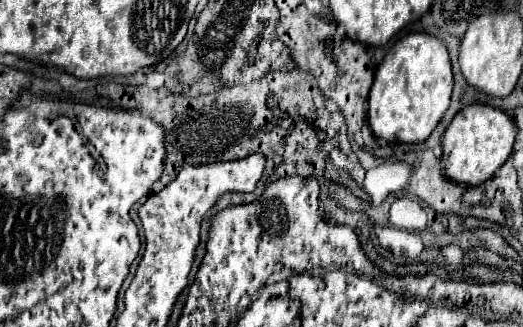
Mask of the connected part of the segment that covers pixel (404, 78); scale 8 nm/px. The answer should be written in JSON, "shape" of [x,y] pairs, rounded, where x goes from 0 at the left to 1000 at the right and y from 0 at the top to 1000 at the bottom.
{"shape":[[[784,101],[757,125],[723,199],[704,297],[711,407],[742,437],[803,437],[818,425],[860,321],[868,266],[853,138],[818,101]]]}

